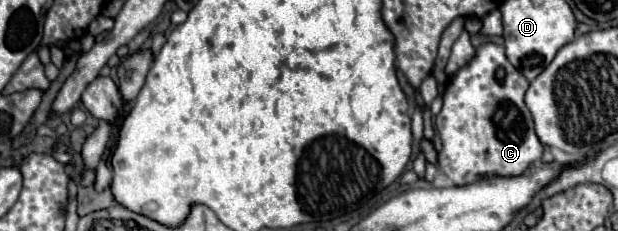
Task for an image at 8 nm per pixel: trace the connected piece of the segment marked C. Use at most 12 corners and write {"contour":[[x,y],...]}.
{"contour":[[483,43],[443,93],[439,169],[455,185],[543,155],[529,81]]}

